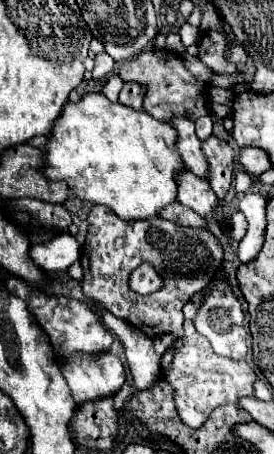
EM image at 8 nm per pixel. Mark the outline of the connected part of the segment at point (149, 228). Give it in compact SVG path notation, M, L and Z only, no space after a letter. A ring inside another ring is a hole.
M93 206L89 212L89 232L87 240L83 244L83 254L87 258L81 258L81 264L85 268L83 276L83 292L89 298L95 298L103 308L111 310L111 314L131 322L135 328L139 328L145 336L155 338L161 334L173 334L177 338L183 336L183 306L197 294L203 294L207 288L211 288L213 280L219 278L223 268L223 248L219 240L205 228L183 228L177 222L169 222L163 218L151 218L143 222L123 222L117 218L115 212L111 212L107 206ZM143 262L153 264L153 268L163 276L165 286L163 290L151 292L151 294L137 294L129 286L129 276L135 268L139 268Z

